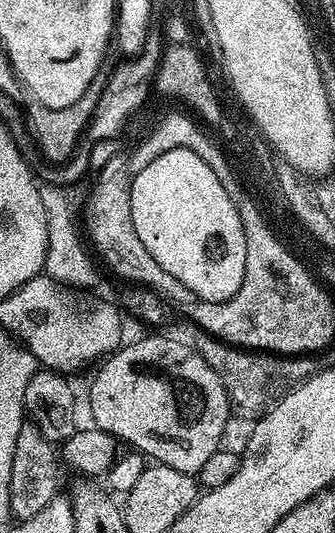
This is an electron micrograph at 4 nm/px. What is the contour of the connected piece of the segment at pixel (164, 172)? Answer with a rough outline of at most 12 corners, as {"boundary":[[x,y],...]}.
{"boundary":[[163,148],[130,182],[152,259],[197,300],[244,279],[222,178]]}

